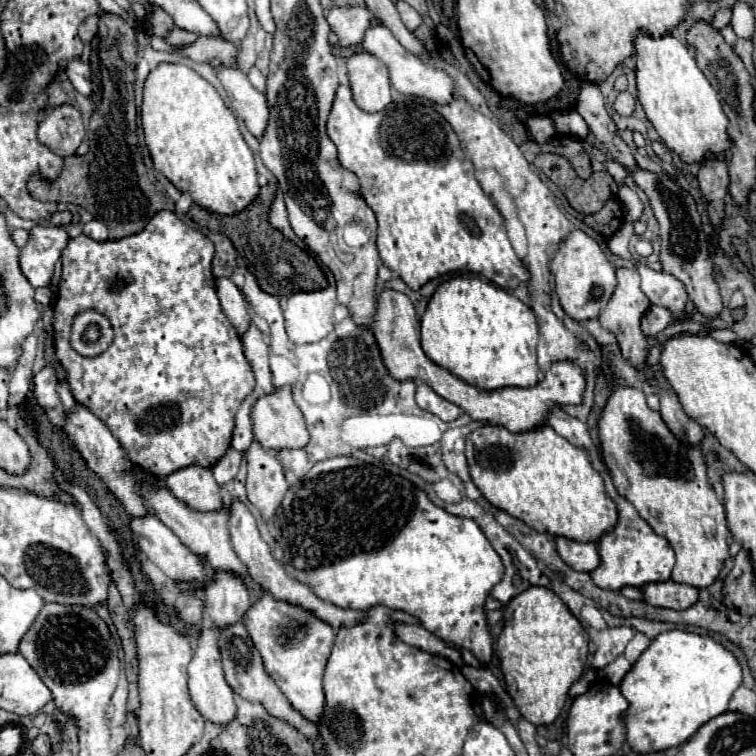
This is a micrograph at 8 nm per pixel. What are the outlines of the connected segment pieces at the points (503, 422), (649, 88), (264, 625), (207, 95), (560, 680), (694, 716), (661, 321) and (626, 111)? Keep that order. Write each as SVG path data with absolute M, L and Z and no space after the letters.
M391 289L381 291L373 325L375 325L375 337L381 347L385 367L389 369L391 377L397 377L399 381L421 381L421 383L429 385L443 399L459 405L475 421L487 421L489 425L501 425L501 427L509 429L511 433L525 433L525 431L543 427L547 423L547 417L553 411L553 407L583 403L585 371L569 359L555 361L551 365L551 369L545 373L543 381L531 389L505 387L505 389L497 389L497 391L479 391L477 387L467 385L465 381L457 379L447 369L435 365L423 353L421 343L419 343L417 313L415 313L415 307L409 301L409 297L403 293L397 293Z
M639 35L635 39L635 49L637 99L661 141L685 163L701 161L701 157L705 157L705 149L713 149L713 153L721 153L721 157L725 157L725 149L729 149L729 121L725 121L721 101L703 71L697 67L689 49L673 35L665 35L661 39Z
M263 593L263 597L253 603L245 615L245 627L263 657L265 671L275 679L291 705L317 725L317 721L321 721L321 709L325 709L323 671L335 641L335 631L313 613L285 601L275 601L271 593Z
M161 63L149 73L143 89L141 125L155 169L161 171L179 191L189 193L199 207L219 215L233 215L243 211L259 195L255 157L239 131L235 115L223 103L215 87L193 69L175 63Z
M529 587L505 605L497 657L505 677L505 691L519 713L533 725L549 725L559 717L569 697L569 687L585 669L587 655L589 637L583 625L551 589Z
M681 629L657 635L619 685L621 693L629 701L625 727L631 749L645 755L651 751L665 751L669 747L683 745L703 723L727 711L729 701L741 683L743 683L743 671L737 657L709 635L695 635Z
M651 305L649 311L645 313L641 325L643 325L643 333L645 335L657 335L659 331L663 331L669 323L671 323L671 313L665 309L665 307L657 307L657 305Z
M621 91L613 103L613 109L619 113L619 115L631 115L633 109L635 109L635 99L629 91Z

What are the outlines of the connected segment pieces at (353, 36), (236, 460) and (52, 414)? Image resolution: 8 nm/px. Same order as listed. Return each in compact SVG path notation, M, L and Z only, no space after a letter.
M347 7L347 9L331 9L325 19L331 31L339 37L339 45L347 47L361 43L365 29L374 18L367 8Z
M229 449L217 461L217 465L213 467L213 475L215 475L215 479L217 479L219 485L225 485L225 483L229 483L229 481L235 479L235 475L239 471L239 465L241 465L241 457L243 457L241 453L237 453L235 449Z
M58 405L57 407L48 410L45 412L51 424L55 425L58 428L62 428L65 422L65 412L62 405Z

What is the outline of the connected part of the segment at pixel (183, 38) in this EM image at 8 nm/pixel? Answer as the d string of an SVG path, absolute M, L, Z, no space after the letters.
M173 27L165 39L167 39L173 47L179 47L179 45L189 45L189 43L193 43L193 41L197 39L197 35L195 35L195 33L189 33L189 31L183 31L183 29L179 29L179 27Z

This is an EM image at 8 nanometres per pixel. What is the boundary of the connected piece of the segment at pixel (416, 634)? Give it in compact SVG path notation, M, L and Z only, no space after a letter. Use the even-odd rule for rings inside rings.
M393 623L393 631L395 635L405 641L407 645L413 645L413 647L419 647L427 653L433 653L433 655L441 655L449 661L453 661L455 665L463 665L463 659L461 655L449 647L445 641L441 641L439 637L435 637L433 633L429 633L427 629L423 629L421 625L405 625L405 623Z

